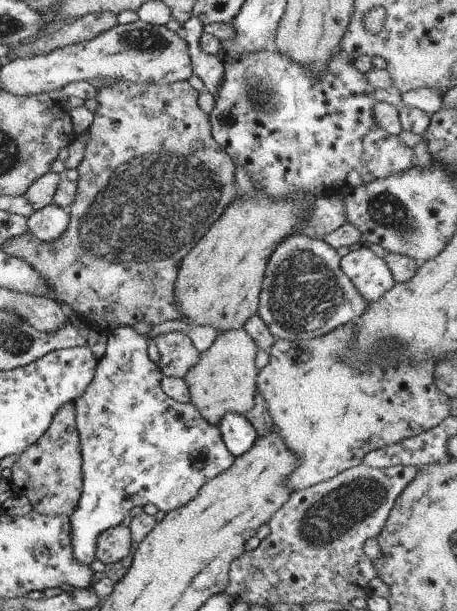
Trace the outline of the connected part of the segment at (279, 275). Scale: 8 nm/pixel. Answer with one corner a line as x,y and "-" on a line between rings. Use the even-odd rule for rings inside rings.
298,232
280,240
266,262
257,315
275,339
296,341
316,338
354,322
368,304
340,270
335,249

